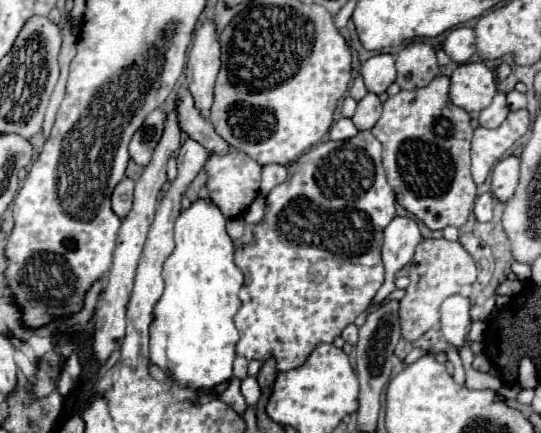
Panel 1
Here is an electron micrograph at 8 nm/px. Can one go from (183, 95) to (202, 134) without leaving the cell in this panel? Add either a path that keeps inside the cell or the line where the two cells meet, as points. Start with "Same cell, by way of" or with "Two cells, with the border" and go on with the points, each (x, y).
Same cell, by way of (192, 115)

